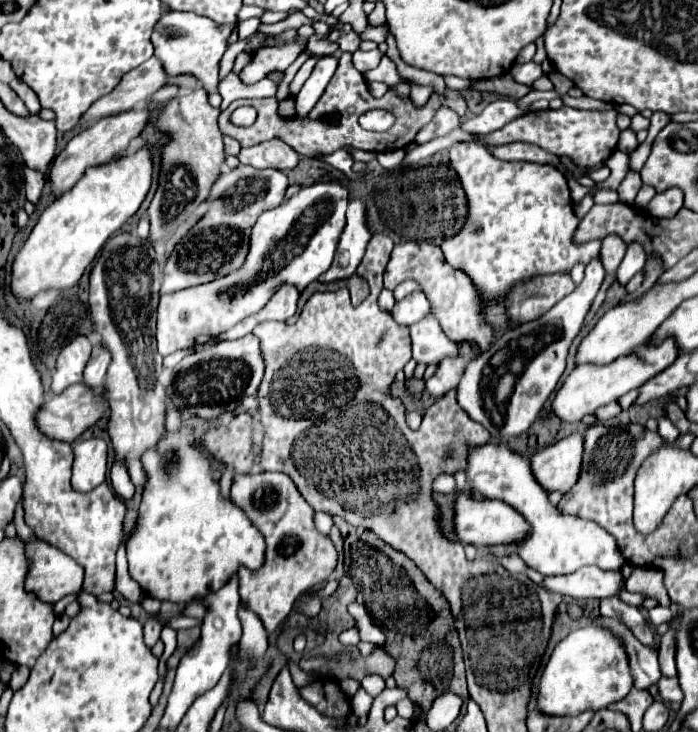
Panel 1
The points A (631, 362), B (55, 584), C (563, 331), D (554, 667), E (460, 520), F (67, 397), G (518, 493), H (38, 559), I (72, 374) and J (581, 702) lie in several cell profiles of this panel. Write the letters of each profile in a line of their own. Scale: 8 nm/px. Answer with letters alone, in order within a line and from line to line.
A
B H
C
D J
E
F
G
I

